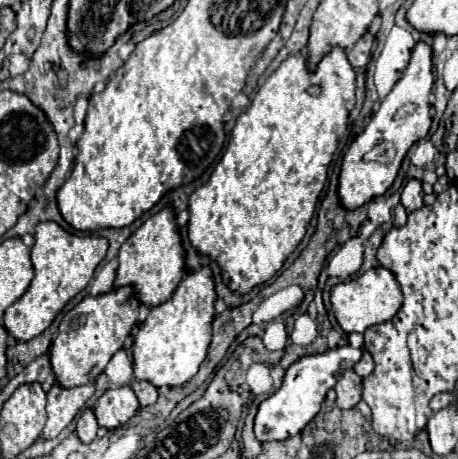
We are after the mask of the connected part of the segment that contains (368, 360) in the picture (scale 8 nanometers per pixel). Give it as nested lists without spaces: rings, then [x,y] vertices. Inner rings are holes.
[[[364,349],[364,355],[362,359],[354,365],[354,371],[360,375],[360,377],[368,377],[372,371],[374,371],[374,361],[372,361],[372,355]]]

